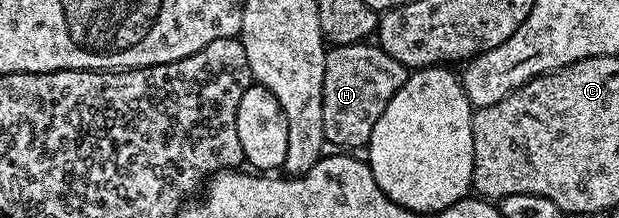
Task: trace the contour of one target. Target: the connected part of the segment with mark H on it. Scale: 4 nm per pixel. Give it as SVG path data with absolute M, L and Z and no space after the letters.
M376 43L339 44L330 47L325 54L325 73L323 74L323 134L330 145L337 150L364 149L371 138L371 130L375 130L375 122L379 122L379 114L387 110L387 102L395 98L395 94L403 86L407 75L404 64L391 58Z

